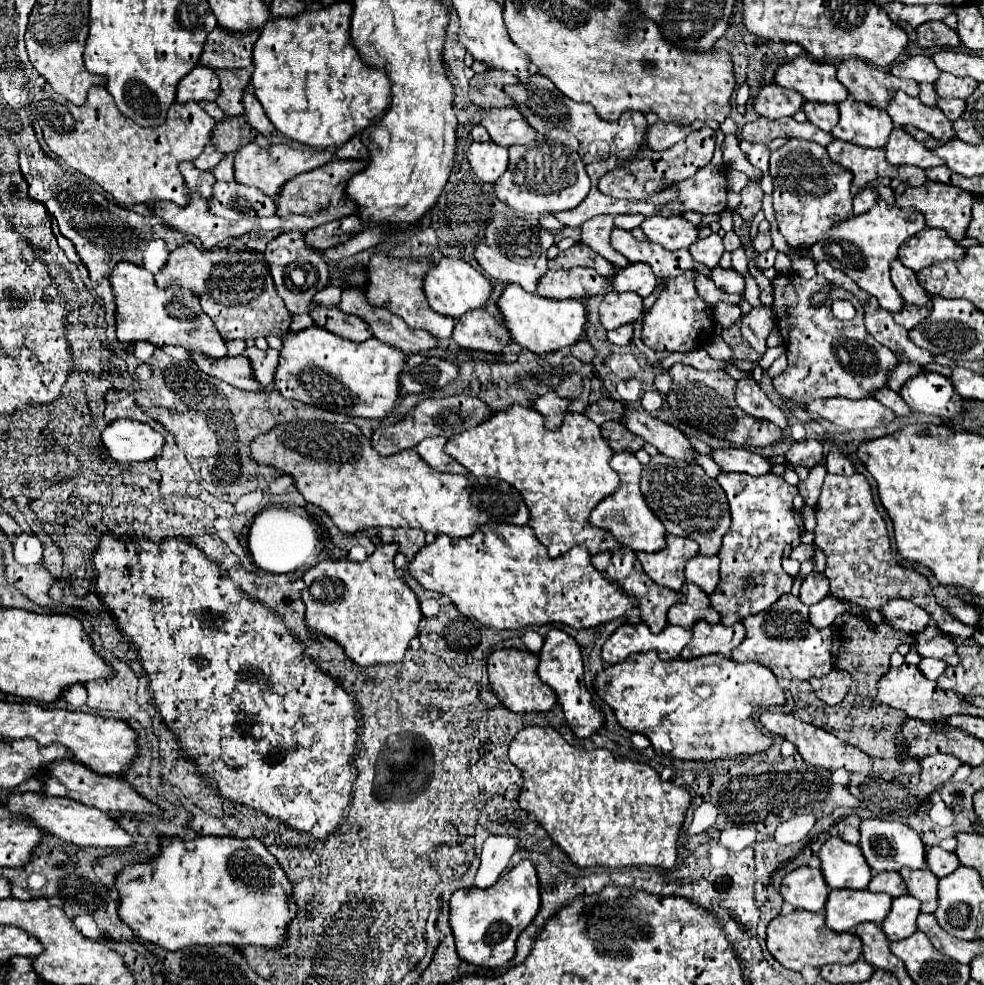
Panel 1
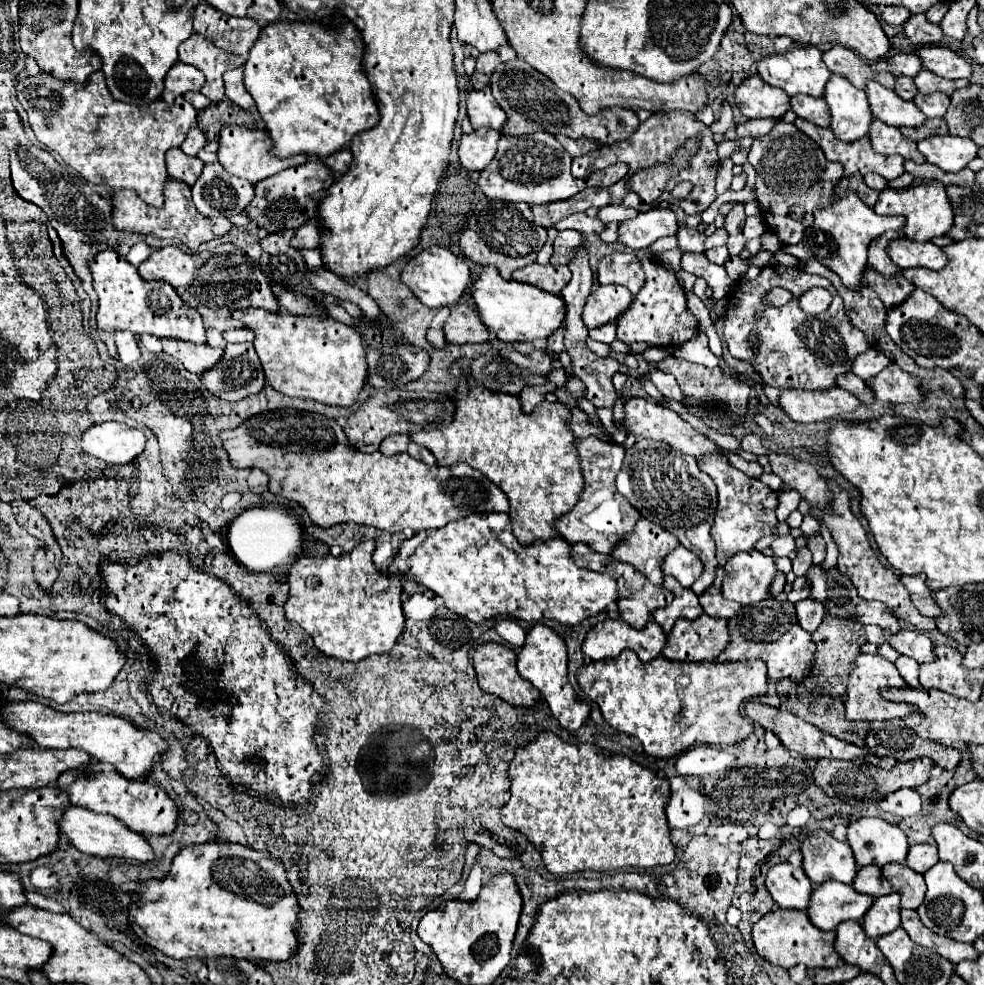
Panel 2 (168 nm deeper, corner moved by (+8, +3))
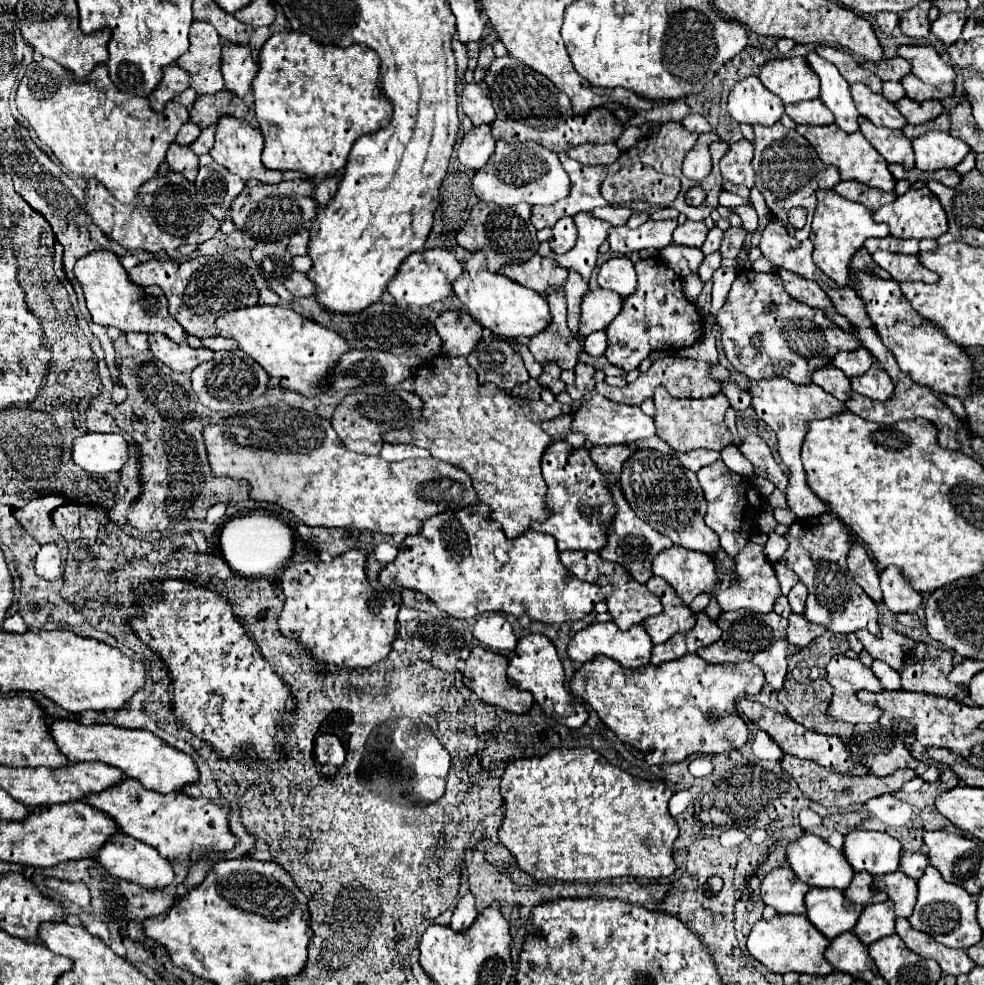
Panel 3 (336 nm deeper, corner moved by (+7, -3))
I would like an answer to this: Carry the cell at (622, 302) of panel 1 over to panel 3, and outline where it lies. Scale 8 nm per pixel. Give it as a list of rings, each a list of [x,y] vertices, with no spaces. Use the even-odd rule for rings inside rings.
[[[593,289],[583,295],[581,301],[581,321],[579,333],[583,337],[591,335],[593,331],[605,329],[621,311],[623,297],[609,289]]]

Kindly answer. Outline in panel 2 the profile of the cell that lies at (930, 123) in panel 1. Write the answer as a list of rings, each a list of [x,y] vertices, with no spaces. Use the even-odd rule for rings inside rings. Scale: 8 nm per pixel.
[[[868,81],[864,91],[870,103],[872,115],[882,119],[888,125],[920,127],[920,123],[924,123],[926,119],[924,113],[912,101],[902,101],[892,89],[886,89],[876,81]]]

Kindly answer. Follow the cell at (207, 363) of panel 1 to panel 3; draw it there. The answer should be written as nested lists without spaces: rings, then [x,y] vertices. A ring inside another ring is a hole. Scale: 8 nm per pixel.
[[[161,333],[149,335],[149,343],[151,343],[153,355],[159,361],[163,361],[167,367],[171,367],[173,371],[179,371],[179,373],[191,373],[197,365],[209,361],[215,355],[215,351],[205,349],[205,347],[193,349],[187,343],[179,345],[175,341],[169,341],[169,337],[165,337]]]

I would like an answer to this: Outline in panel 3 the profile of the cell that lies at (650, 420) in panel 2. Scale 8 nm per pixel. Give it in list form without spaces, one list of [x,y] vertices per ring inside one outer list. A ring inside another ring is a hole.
[[[593,393],[579,411],[573,413],[573,431],[579,431],[587,437],[587,441],[591,441],[593,445],[619,445],[625,441],[635,441],[635,439],[647,439],[657,435],[657,427],[653,417],[647,417],[645,413],[641,413],[639,407],[631,407],[631,405],[621,405],[621,403],[613,403],[609,399],[605,399],[599,393]]]

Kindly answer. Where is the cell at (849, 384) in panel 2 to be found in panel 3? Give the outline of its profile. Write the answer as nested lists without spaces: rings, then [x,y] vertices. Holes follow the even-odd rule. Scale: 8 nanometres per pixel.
[[[825,367],[819,369],[817,373],[813,373],[813,383],[823,387],[827,393],[835,395],[841,401],[847,401],[851,397],[851,389],[849,389],[849,379],[845,377],[845,373],[841,373],[835,367]]]

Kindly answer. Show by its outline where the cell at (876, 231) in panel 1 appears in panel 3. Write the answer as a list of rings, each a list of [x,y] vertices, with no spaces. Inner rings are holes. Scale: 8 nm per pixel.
[[[833,189],[817,191],[817,209],[815,209],[813,227],[811,227],[811,241],[815,245],[813,263],[837,285],[845,287],[849,283],[851,257],[857,253],[857,249],[863,247],[865,239],[887,237],[887,235],[889,235],[889,227],[885,223],[875,223],[871,217],[871,211],[865,209],[863,205],[841,197]]]

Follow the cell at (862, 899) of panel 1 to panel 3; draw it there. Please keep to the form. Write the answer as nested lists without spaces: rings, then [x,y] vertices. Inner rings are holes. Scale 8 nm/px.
[[[809,889],[805,895],[807,919],[827,937],[851,931],[863,913],[863,905],[849,901],[839,889]]]

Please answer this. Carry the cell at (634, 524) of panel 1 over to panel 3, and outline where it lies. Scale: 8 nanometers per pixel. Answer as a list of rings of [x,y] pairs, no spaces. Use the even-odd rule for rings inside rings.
[[[555,441],[543,455],[543,477],[549,485],[547,491],[547,503],[553,511],[553,515],[545,523],[535,523],[533,529],[539,533],[553,535],[557,539],[559,551],[601,551],[607,541],[609,525],[613,523],[613,517],[617,513],[613,495],[611,495],[611,483],[607,481],[613,475],[603,475],[597,465],[593,465],[593,459],[589,457],[589,451],[585,447],[571,447],[567,441]]]

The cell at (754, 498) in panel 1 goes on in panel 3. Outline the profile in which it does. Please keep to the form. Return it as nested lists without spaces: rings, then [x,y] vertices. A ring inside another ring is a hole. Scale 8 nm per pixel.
[[[717,459],[715,463],[701,467],[697,471],[697,479],[709,501],[705,523],[709,529],[713,529],[719,535],[721,549],[729,557],[735,557],[751,541],[751,535],[757,531],[757,513],[755,511],[763,511],[763,499],[755,491],[755,487],[747,479],[741,479],[741,475],[733,473],[723,463],[723,459]]]

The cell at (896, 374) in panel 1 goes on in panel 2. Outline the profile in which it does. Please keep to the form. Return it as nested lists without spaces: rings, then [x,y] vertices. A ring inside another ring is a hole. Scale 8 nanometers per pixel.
[[[868,347],[864,353],[860,353],[854,363],[852,363],[852,373],[858,375],[860,379],[868,379],[868,375],[876,375],[880,373],[884,367],[888,367],[888,357],[874,349],[874,347]]]

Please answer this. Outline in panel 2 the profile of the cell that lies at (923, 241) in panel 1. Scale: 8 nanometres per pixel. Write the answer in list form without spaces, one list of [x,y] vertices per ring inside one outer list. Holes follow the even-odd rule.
[[[896,239],[890,241],[886,247],[890,259],[900,267],[900,269],[908,269],[908,267],[928,267],[934,271],[940,271],[946,265],[946,255],[942,253],[940,247],[936,247],[934,243],[926,241],[926,243],[918,243],[918,241],[910,241],[910,239]]]

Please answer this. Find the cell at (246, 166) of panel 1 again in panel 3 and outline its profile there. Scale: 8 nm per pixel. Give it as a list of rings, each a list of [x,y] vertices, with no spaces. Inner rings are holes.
[[[221,117],[217,123],[217,131],[215,131],[215,145],[211,149],[211,157],[227,167],[231,173],[239,175],[241,179],[249,181],[249,179],[257,179],[261,183],[279,183],[283,181],[283,171],[273,171],[273,169],[265,169],[265,165],[261,163],[261,151],[263,151],[263,141],[261,141],[261,131],[257,127],[253,127],[253,121],[247,119],[235,119],[235,117]]]

